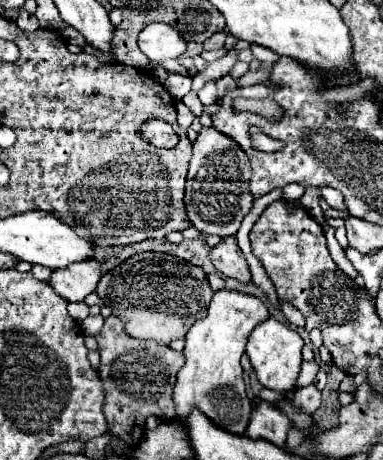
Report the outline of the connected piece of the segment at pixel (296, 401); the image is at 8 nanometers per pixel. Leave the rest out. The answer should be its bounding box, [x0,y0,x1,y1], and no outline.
[292,384,322,414]

